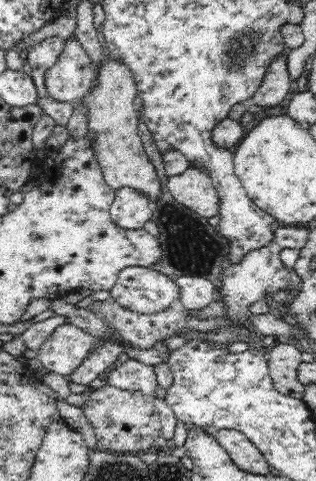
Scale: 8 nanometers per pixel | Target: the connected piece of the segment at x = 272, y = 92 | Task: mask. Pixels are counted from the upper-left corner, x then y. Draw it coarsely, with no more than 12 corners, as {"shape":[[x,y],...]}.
{"shape":[[280,52],[266,67],[258,106],[277,106],[294,86],[289,52]]}

